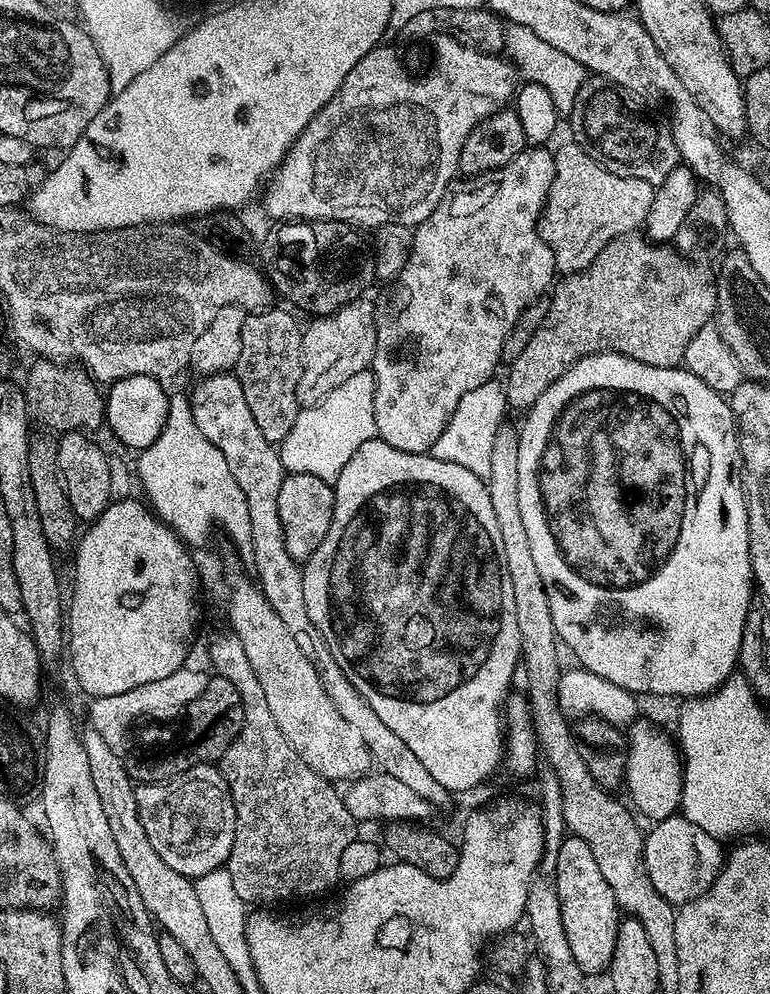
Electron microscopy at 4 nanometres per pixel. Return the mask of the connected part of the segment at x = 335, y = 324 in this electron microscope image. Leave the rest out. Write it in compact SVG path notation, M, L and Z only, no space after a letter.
M361 298L342 306L334 314L322 316L311 321L312 325L303 329L302 335L302 374L298 378L298 394L296 401L301 408L308 408L311 404L317 404L330 390L338 390L346 378L353 374L365 371L371 365L376 349L376 318L377 305L372 305L368 298Z

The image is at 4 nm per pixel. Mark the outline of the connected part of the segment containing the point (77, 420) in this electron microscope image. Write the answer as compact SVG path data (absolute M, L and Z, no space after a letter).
M43 358L33 359L28 368L28 384L23 385L24 397L28 399L28 414L33 421L41 424L41 429L52 434L63 434L80 429L89 430L105 423L105 397L99 392L97 381L88 375L83 367L72 362L57 362Z

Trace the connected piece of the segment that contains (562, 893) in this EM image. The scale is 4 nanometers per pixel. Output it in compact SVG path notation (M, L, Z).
M569 835L561 842L557 862L558 901L561 903L562 927L574 961L584 974L590 972L607 973L612 964L614 942L618 938L618 926L622 913L614 898L614 890L602 878L598 861L590 851L590 846L582 838Z

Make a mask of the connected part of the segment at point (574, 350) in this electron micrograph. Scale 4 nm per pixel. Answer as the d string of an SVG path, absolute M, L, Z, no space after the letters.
M640 234L620 236L611 240L590 262L584 272L574 272L563 277L555 285L550 296L550 310L538 326L538 334L507 365L508 380L503 381L504 393L513 409L527 410L532 407L572 364L599 352L617 352L634 358L646 366L675 368L683 365L686 346L690 338L702 330L716 315L716 282L711 271L707 272L694 259L681 254L675 247L664 242L653 242Z

